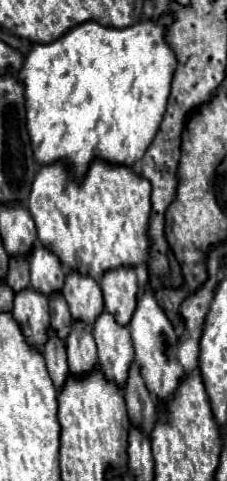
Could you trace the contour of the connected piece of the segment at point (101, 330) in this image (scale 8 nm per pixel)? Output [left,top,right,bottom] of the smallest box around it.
[94,313,134,387]

